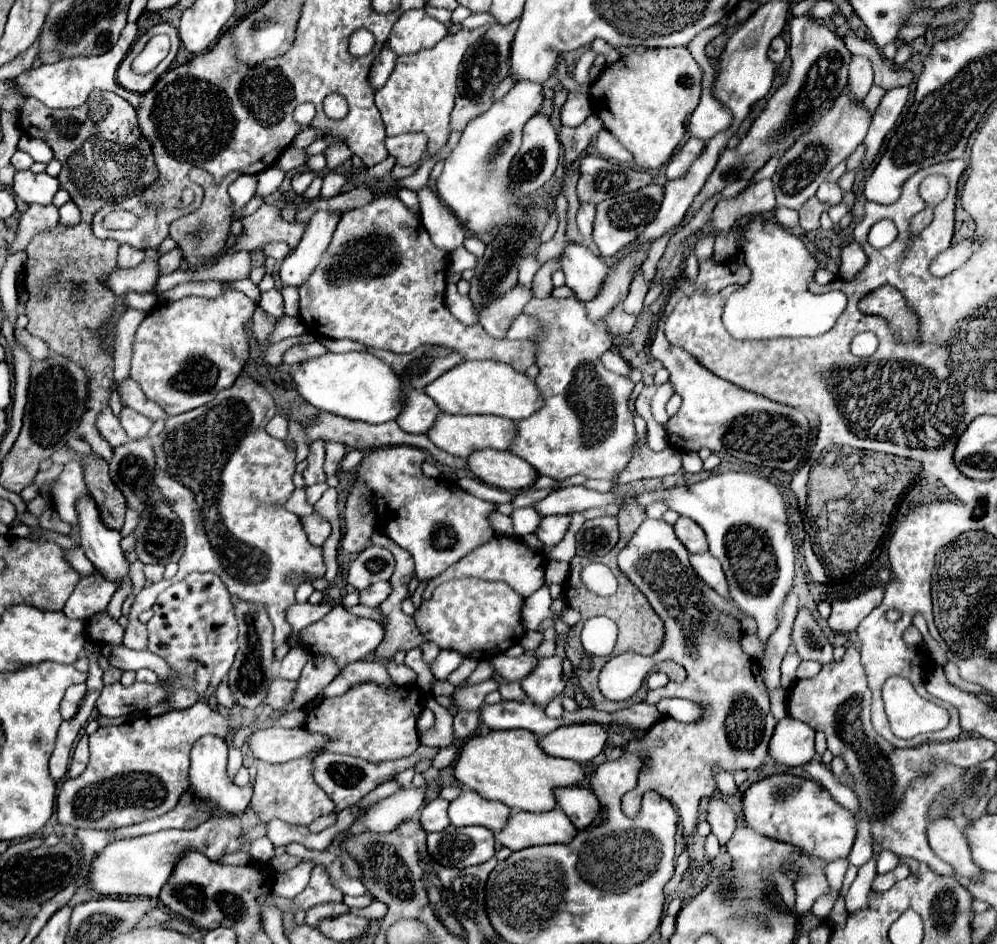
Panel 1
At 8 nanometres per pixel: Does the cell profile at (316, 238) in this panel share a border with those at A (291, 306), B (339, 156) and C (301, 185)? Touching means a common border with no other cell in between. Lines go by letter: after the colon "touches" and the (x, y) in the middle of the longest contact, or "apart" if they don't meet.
A: touches (291, 286)
B: apart
C: apart

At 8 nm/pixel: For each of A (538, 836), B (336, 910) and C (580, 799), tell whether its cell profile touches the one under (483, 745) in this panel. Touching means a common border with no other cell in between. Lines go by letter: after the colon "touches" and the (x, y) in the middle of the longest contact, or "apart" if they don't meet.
A: touches (535, 812)
B: apart
C: touches (560, 788)

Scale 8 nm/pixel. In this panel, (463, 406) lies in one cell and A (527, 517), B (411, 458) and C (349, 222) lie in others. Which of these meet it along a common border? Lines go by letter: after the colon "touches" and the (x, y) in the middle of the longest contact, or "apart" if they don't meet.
A: apart
B: apart
C: touches (498, 361)

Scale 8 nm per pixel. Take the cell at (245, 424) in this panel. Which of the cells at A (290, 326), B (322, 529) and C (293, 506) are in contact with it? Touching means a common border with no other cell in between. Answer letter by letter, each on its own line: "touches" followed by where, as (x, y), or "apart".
A: apart
B: touches (307, 535)
C: touches (286, 508)

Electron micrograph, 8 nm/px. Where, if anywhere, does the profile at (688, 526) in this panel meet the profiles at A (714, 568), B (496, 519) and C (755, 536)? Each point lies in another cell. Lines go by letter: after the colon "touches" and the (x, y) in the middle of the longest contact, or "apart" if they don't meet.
A: touches (698, 552)
B: apart
C: touches (698, 525)

